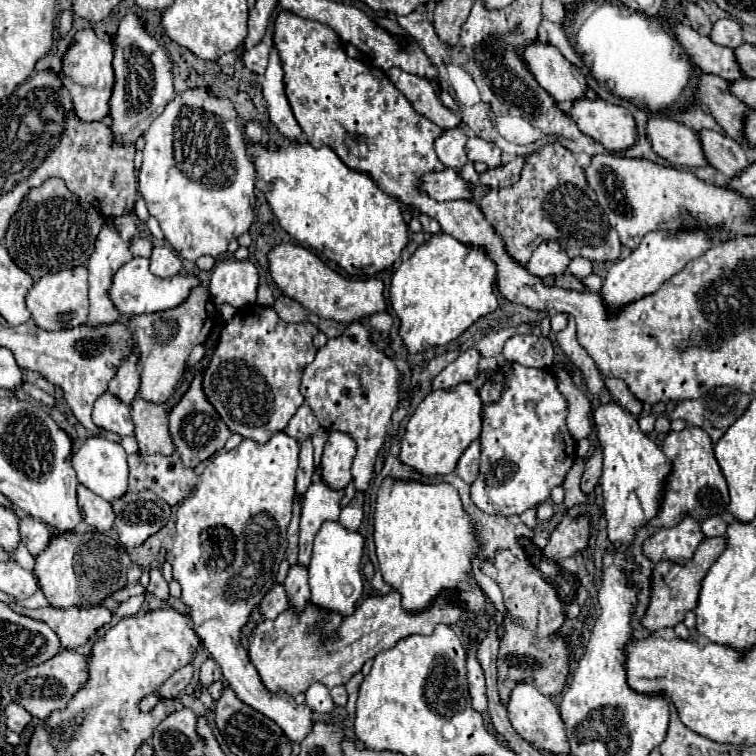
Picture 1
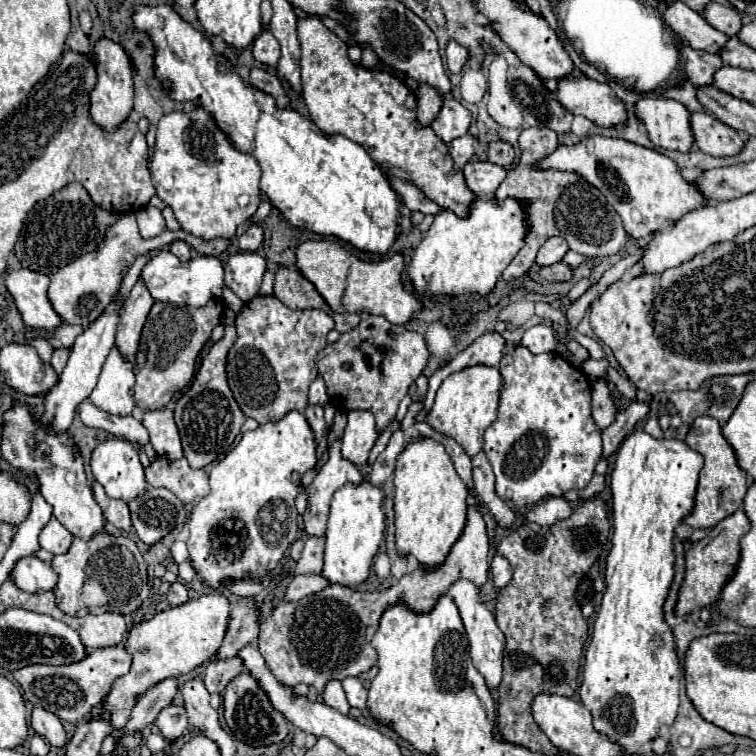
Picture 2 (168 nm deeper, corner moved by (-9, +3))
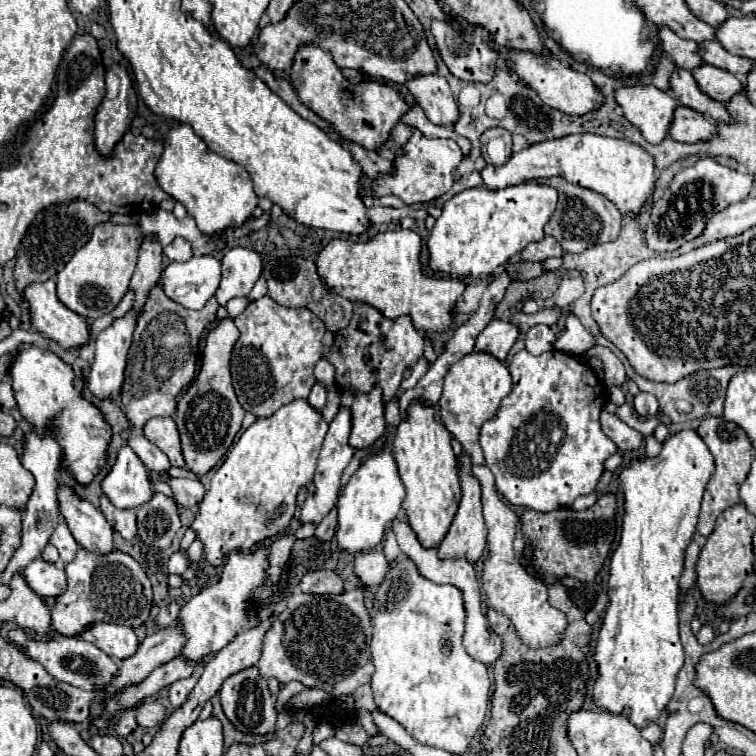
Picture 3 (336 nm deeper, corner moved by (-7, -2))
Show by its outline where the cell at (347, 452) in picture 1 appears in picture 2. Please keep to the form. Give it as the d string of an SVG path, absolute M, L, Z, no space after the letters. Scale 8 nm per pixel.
M350 412L348 424L342 436L342 456L356 466L366 464L372 446L378 440L378 432L374 426L374 416L370 412Z

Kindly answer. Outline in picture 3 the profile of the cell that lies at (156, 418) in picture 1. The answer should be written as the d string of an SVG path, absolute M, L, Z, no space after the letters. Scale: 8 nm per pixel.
M152 417L144 425L144 435L150 443L162 449L174 467L184 467L184 457L180 449L180 435L172 417Z

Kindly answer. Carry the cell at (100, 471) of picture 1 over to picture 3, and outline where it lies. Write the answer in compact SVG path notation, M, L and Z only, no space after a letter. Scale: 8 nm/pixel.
M128 445L118 451L112 471L102 481L102 491L120 509L138 509L152 499L150 471Z

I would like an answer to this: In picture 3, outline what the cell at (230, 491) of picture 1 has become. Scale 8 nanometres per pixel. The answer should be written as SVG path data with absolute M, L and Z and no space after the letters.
M294 399L282 405L270 417L258 417L238 439L234 449L224 459L222 467L214 473L210 481L210 491L200 503L200 511L192 523L198 539L204 543L204 557L214 567L220 567L228 553L248 551L268 537L276 537L288 531L288 525L296 513L298 491L312 483L320 445L328 431L328 423L322 413L314 409L306 399Z

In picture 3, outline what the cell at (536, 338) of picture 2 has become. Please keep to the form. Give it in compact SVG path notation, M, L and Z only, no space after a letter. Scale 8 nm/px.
M536 325L526 333L526 349L532 355L540 355L540 353L546 353L546 351L552 351L554 341L556 341L556 335L548 325Z

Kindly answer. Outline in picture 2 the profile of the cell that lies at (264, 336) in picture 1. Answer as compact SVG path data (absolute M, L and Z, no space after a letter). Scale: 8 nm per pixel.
M256 296L246 302L242 312L236 316L238 338L228 352L226 376L234 400L246 418L254 418L258 424L278 422L288 412L304 412L308 400L308 388L316 380L316 356L328 344L326 334L334 328L334 320L322 310L290 310L274 296Z

